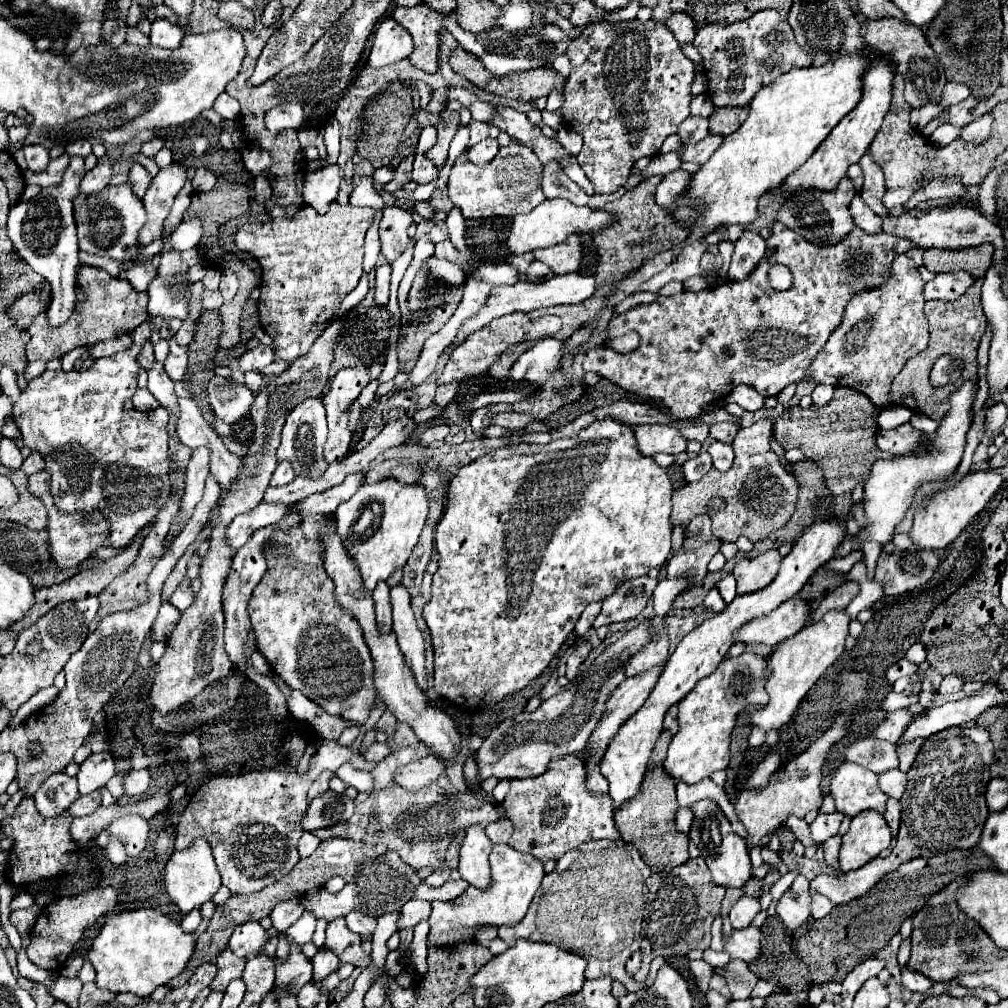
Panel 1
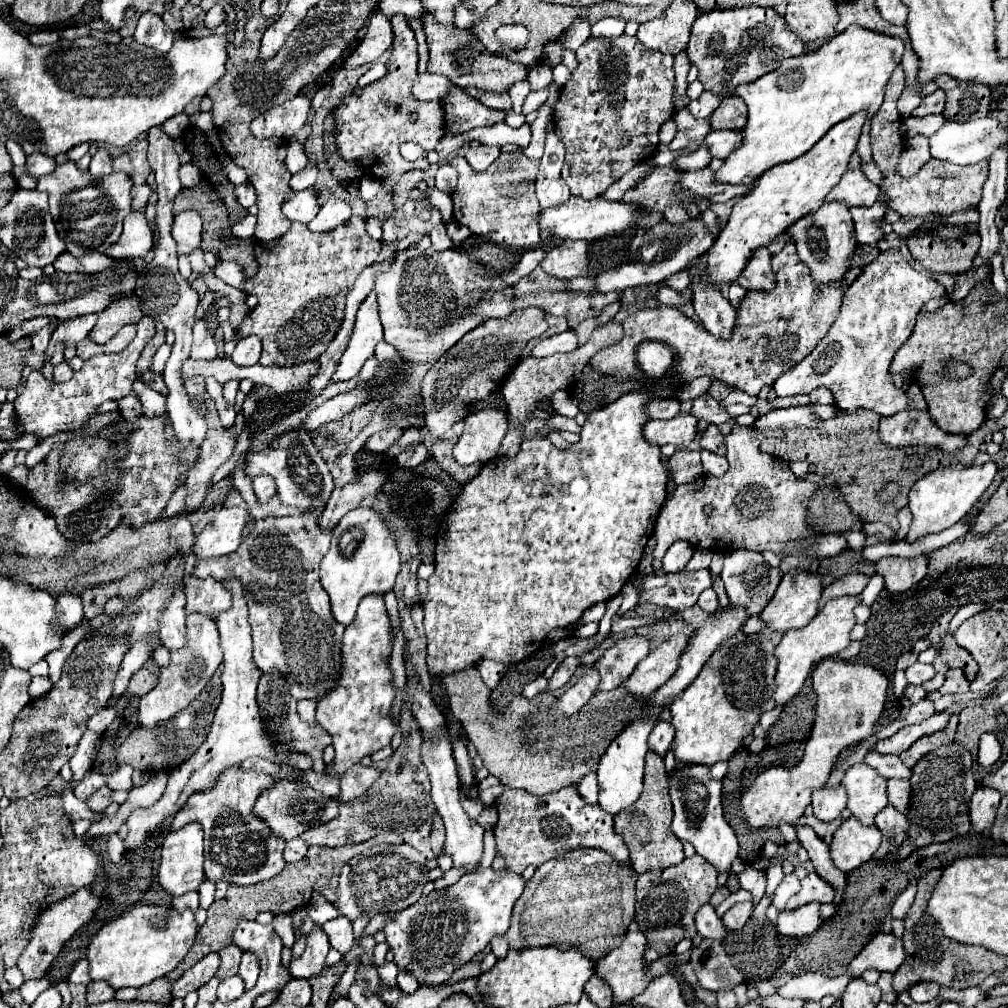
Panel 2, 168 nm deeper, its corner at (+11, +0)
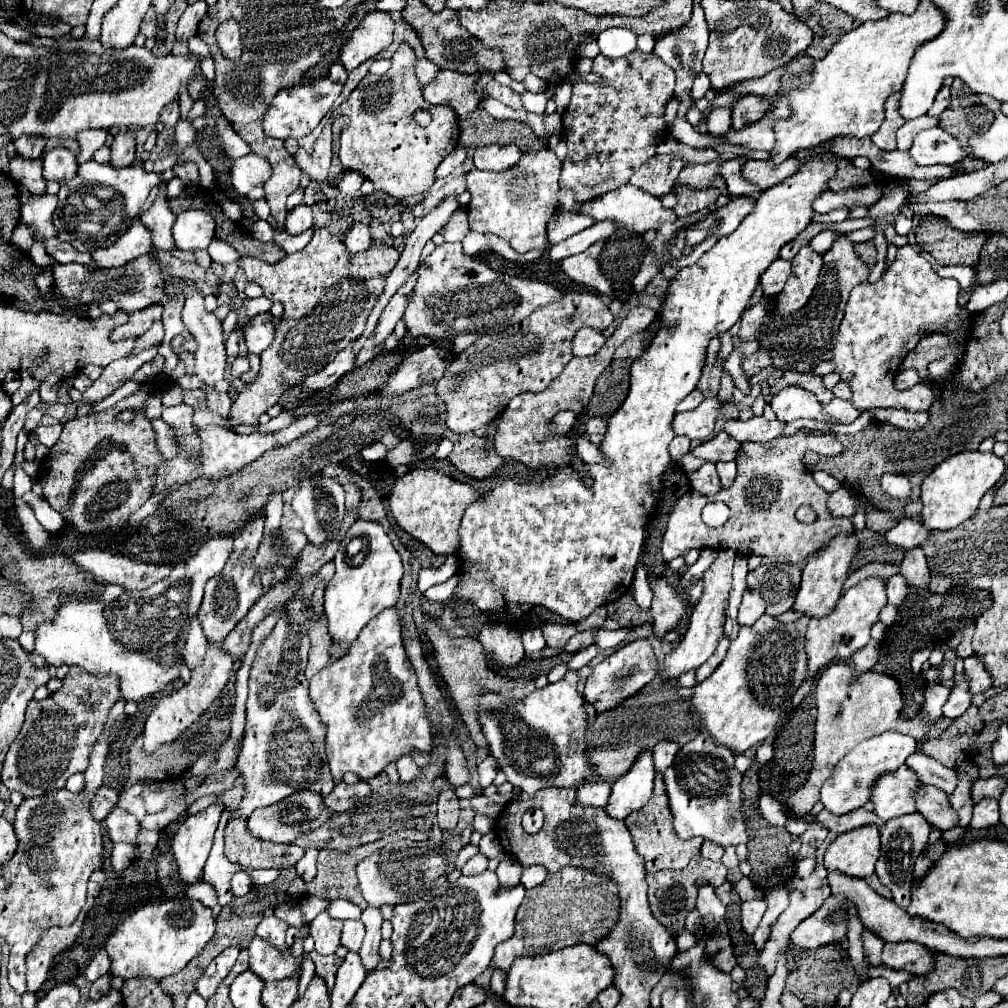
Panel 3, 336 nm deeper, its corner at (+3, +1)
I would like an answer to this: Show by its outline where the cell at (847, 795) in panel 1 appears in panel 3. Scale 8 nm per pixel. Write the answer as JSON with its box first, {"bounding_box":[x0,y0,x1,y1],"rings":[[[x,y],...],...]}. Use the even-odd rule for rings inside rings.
{"bounding_box":[870,765,920,821],"rings":[[[904,765],[898,767],[898,771],[880,775],[874,787],[870,787],[870,801],[874,803],[874,813],[884,821],[914,813],[914,789],[918,785],[920,781],[914,771]]]}

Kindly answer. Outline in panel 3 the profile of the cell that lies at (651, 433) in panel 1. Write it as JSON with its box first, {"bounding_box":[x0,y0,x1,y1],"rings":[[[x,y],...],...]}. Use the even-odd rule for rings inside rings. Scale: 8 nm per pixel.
{"bounding_box":[672,397,738,441],"rings":[[[716,397],[714,399],[704,399],[700,403],[700,407],[696,407],[694,411],[676,413],[674,421],[672,421],[672,429],[674,429],[676,435],[706,441],[706,439],[710,439],[710,435],[714,431],[714,421],[720,415],[728,415],[728,417],[738,419],[738,409],[730,403],[728,405],[720,403]]]}

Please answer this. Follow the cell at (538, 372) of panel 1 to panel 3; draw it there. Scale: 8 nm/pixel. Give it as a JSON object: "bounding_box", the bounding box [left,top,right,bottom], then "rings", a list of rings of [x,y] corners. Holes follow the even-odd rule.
{"bounding_box":[572,327,606,355],"rings":[[[586,327],[574,335],[572,351],[574,351],[574,355],[594,355],[602,347],[604,341],[606,341],[606,337],[600,331]]]}

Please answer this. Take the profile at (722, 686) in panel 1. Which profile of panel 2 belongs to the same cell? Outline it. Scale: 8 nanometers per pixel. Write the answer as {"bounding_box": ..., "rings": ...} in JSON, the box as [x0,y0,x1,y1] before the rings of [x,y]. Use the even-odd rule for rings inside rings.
{"bounding_box":[670,628,782,766],"rings":[[[764,628],[764,632],[748,636],[738,630],[734,636],[722,640],[718,652],[710,656],[696,680],[670,704],[672,724],[676,728],[672,744],[676,760],[714,766],[720,760],[728,760],[740,748],[748,732],[754,732],[762,710],[772,710],[776,704],[774,674],[778,658],[774,656],[774,648],[782,636],[782,632]]]}

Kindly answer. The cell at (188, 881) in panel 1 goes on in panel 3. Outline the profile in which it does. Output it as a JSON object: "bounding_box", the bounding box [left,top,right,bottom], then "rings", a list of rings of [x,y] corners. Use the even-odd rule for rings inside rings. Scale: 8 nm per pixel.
{"bounding_box":[172,805,222,885],"rings":[[[210,805],[198,815],[188,815],[186,821],[176,831],[176,837],[172,841],[172,853],[182,883],[194,885],[200,881],[204,863],[212,849],[220,813],[222,813],[220,805]]]}

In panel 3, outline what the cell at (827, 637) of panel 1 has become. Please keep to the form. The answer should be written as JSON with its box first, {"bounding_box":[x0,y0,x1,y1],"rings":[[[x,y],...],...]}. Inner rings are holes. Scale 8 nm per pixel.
{"bounding_box":[806,579,886,679],"rings":[[[864,579],[862,583],[850,587],[840,601],[836,603],[834,611],[822,619],[810,619],[806,629],[806,655],[808,655],[808,673],[806,679],[812,679],[826,663],[836,659],[848,661],[858,649],[862,649],[870,641],[870,627],[878,621],[878,613],[882,605],[886,605],[886,581],[882,579]]]}

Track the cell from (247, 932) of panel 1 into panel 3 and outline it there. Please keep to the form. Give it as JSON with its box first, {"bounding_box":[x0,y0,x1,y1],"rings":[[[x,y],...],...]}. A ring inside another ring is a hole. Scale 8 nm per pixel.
{"bounding_box":[256,917,288,951],"rings":[[[264,917],[256,927],[256,935],[274,945],[278,951],[286,949],[286,929],[288,925],[278,917]]]}

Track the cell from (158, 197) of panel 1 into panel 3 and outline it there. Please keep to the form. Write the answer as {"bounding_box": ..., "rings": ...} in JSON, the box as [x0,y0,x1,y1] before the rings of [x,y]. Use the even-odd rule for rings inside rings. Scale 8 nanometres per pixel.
{"bounding_box":[92,219,154,267],"rings":[[[134,219],[130,229],[110,247],[96,249],[92,257],[98,261],[98,267],[120,267],[140,255],[146,255],[154,249],[150,229],[140,221]]]}

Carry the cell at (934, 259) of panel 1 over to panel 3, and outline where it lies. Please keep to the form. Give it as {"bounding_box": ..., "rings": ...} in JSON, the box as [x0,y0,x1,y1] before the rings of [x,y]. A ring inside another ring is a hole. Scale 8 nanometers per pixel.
{"bounding_box":[916,219,986,265],"rings":[[[922,219],[922,223],[916,229],[916,243],[930,253],[938,265],[976,265],[980,257],[980,249],[986,243],[984,233],[962,233],[948,225],[946,219]]]}

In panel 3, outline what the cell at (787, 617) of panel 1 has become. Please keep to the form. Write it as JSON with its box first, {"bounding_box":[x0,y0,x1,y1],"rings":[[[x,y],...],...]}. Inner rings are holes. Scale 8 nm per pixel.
{"bounding_box":[792,535,858,617],"rings":[[[838,535],[826,547],[816,551],[810,557],[810,561],[806,563],[806,567],[802,569],[802,581],[800,581],[800,589],[798,589],[792,611],[798,611],[806,617],[826,617],[826,615],[830,615],[830,611],[836,607],[836,603],[842,595],[840,593],[842,583],[848,577],[848,569],[850,569],[850,563],[854,559],[856,549],[858,549],[858,543],[856,543],[854,535]]]}

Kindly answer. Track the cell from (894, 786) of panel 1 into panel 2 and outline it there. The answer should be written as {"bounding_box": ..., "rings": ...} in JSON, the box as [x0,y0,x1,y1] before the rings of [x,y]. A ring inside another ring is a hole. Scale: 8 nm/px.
{"bounding_box":[888,780,912,814],"rings":[[[888,780],[888,796],[890,796],[890,804],[906,814],[908,806],[910,806],[910,792],[912,792],[912,784],[910,780]]]}

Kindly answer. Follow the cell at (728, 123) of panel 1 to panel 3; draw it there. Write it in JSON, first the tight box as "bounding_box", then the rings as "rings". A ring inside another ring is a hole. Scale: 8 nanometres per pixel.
{"bounding_box":[732,95,766,129],"rings":[[[746,95],[732,105],[732,129],[744,129],[750,123],[756,123],[766,113],[766,103],[760,97]]]}

